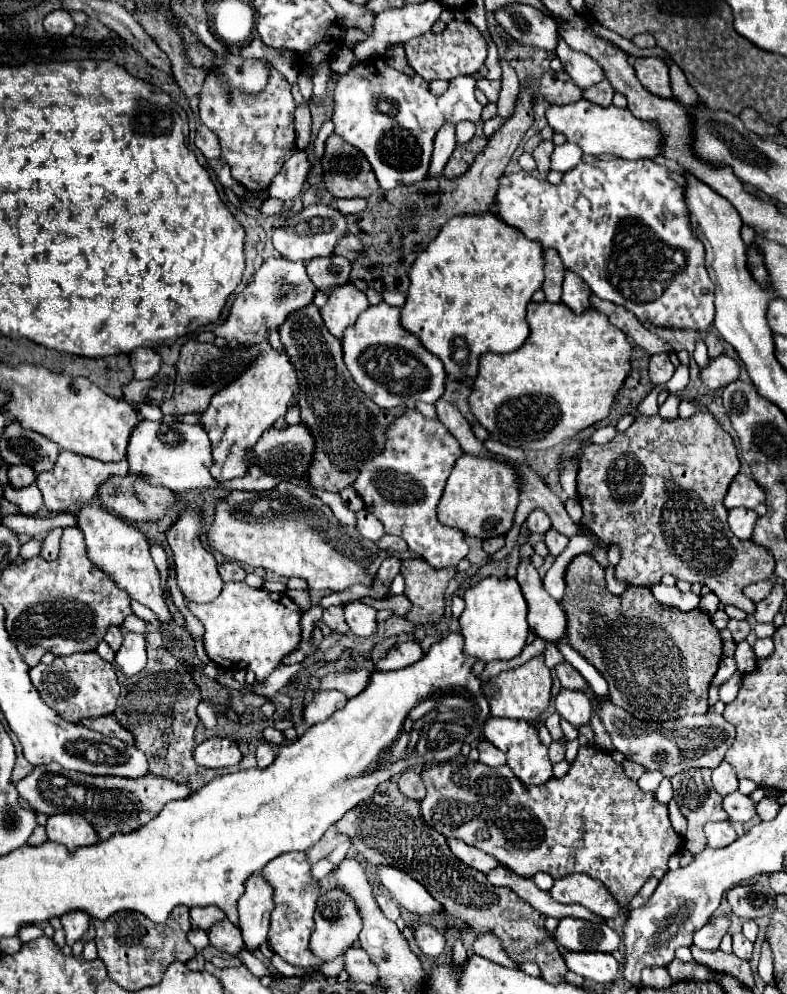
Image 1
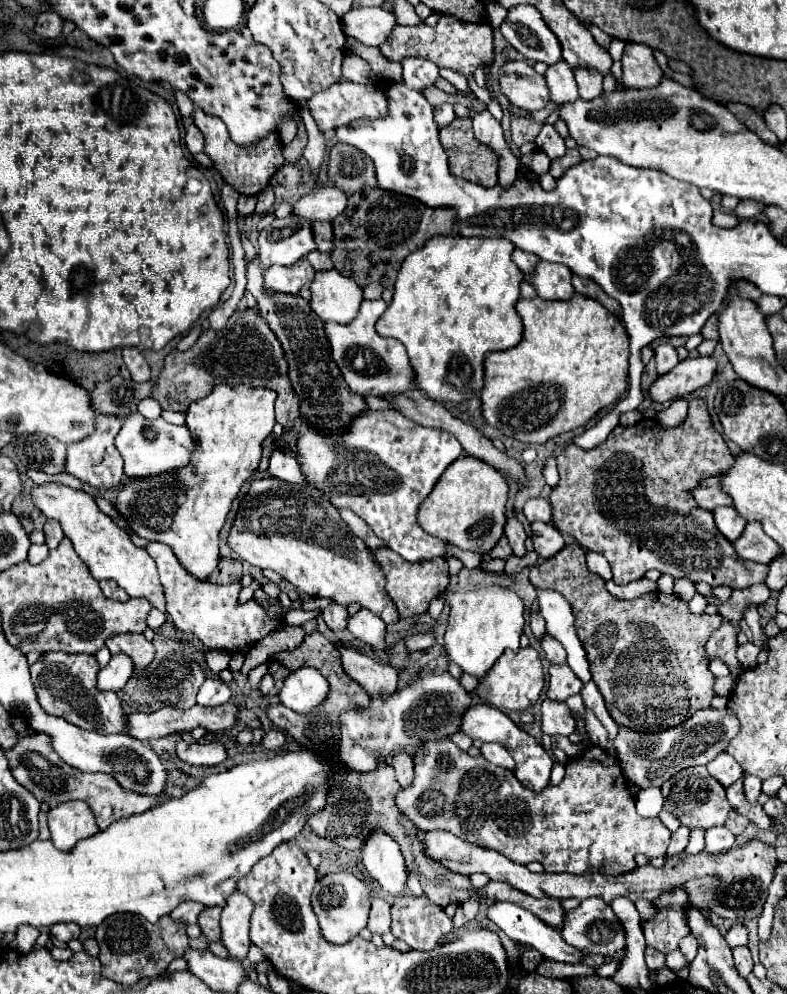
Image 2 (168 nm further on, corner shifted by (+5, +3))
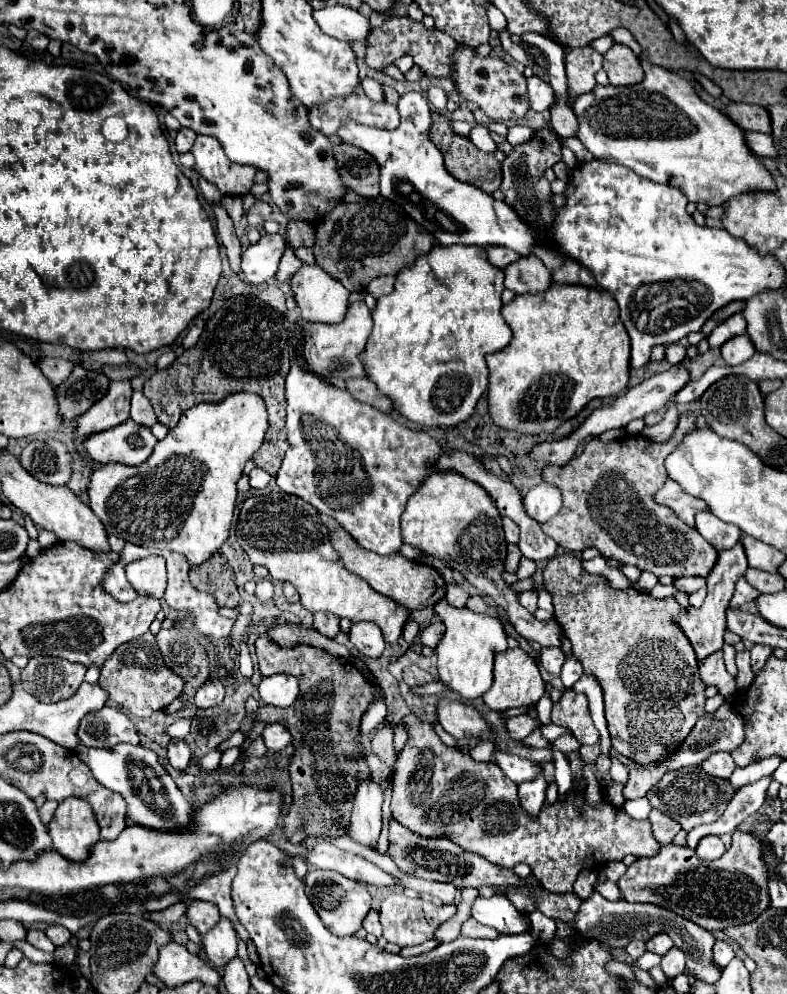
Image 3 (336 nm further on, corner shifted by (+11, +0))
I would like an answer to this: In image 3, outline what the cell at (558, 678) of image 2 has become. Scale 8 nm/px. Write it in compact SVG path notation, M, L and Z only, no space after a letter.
M542 647L542 657L544 657L544 667L552 675L560 675L560 667L564 663L564 653L560 647Z

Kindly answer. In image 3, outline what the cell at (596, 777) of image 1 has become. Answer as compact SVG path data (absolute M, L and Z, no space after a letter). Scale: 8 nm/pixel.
M408 713L408 715L402 719L402 723L406 725L408 741L406 741L404 749L398 753L398 759L396 759L396 765L394 765L394 771L392 771L392 803L390 803L390 811L392 811L392 817L394 817L398 823L402 823L406 829L410 829L410 831L414 831L414 833L418 833L418 835L422 835L422 837L448 837L448 839L452 839L458 847L462 847L464 851L476 853L476 855L484 857L486 861L490 861L490 863L494 863L494 865L498 865L498 867L508 867L508 869L510 869L510 867L514 867L516 863L528 863L528 865L532 867L534 877L540 881L540 885L542 885L546 891L552 891L552 893L568 893L568 891L572 891L572 883L574 883L576 875L578 875L582 869L586 869L586 867L588 867L588 869L598 869L600 865L606 865L606 863L610 863L610 861L622 861L626 855L650 857L650 855L656 855L656 851L660 849L660 843L656 843L656 839L652 837L652 827L650 827L648 819L636 821L636 819L628 817L624 809L618 809L618 807L614 807L614 805L608 803L608 801L602 801L598 807L592 807L592 805L584 803L584 811L578 813L576 807L574 807L574 797L572 797L572 793L570 793L570 799L568 799L564 805L560 805L560 803L556 801L554 805L544 805L542 811L540 811L540 815L538 815L536 819L524 817L524 809L520 807L520 801L518 801L516 783L512 783L508 777L504 777L504 773L500 771L500 767L496 767L496 763L478 763L478 761L474 761L470 755L466 755L466 753L462 753L462 751L458 751L458 749L446 747L446 745L440 741L440 737L436 735L436 731L432 729L432 725L420 721L414 713Z

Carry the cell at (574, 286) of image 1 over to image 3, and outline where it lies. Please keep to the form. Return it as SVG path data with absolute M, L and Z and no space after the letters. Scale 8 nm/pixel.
M534 255L520 257L518 261L506 265L504 269L504 287L512 289L514 293L540 293L546 291L546 287L552 283L552 275L548 275L548 269L540 259Z

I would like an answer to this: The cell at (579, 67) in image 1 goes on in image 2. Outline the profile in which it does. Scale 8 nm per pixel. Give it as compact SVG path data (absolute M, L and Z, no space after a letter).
M560 60L552 66L548 66L544 76L546 76L546 84L550 88L552 102L564 104L564 102L578 100L578 84L576 84L574 70L570 68L570 64Z

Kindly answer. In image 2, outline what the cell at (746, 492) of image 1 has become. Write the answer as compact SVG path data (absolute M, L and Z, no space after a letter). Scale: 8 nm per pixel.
M722 474L700 482L698 488L694 488L694 498L704 510L714 510L718 506L732 506L732 498L722 490Z

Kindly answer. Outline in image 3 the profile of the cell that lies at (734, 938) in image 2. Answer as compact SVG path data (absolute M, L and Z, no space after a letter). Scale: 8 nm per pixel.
M716 941L716 945L712 947L712 963L724 969L732 961L732 957L734 957L732 947L726 941Z

